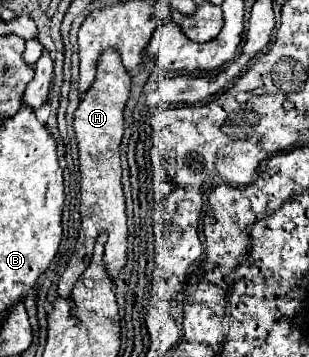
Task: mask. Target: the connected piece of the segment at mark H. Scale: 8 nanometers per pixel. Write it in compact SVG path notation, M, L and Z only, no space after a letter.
M106 50L100 56L96 80L92 82L90 90L84 94L80 106L74 112L74 132L78 140L78 154L80 154L80 236L74 248L74 254L66 266L66 272L60 278L58 294L70 296L74 282L86 270L96 238L102 230L108 232L108 242L104 248L104 264L110 272L120 272L126 264L126 206L124 206L124 192L120 184L122 168L120 168L120 142L124 134L124 104L130 94L130 74L122 66L122 58L116 50Z

